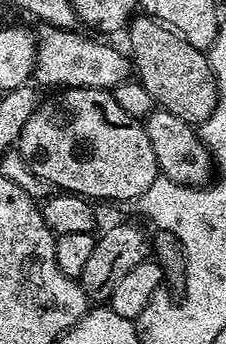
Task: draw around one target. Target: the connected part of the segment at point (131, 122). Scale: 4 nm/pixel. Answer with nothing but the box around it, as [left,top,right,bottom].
[18,89,158,202]

